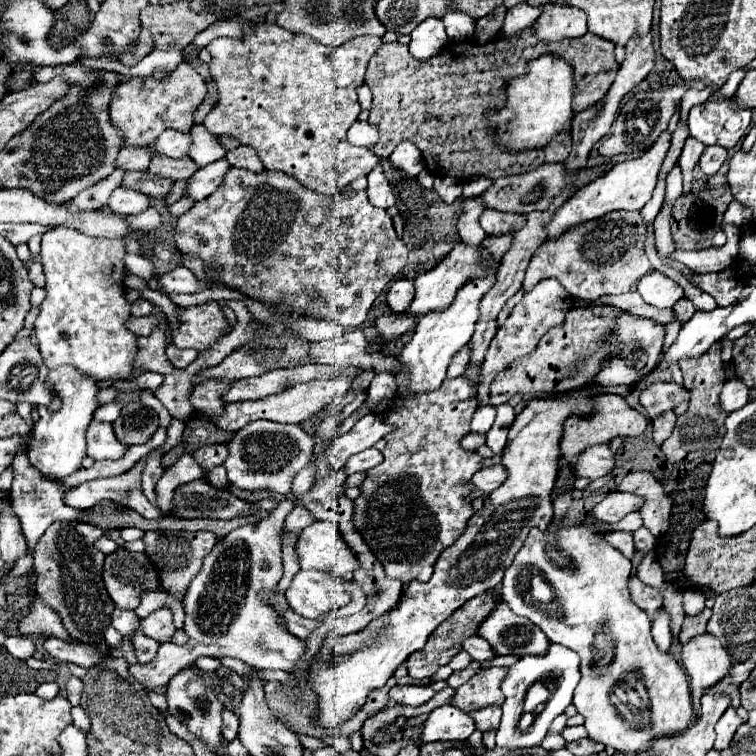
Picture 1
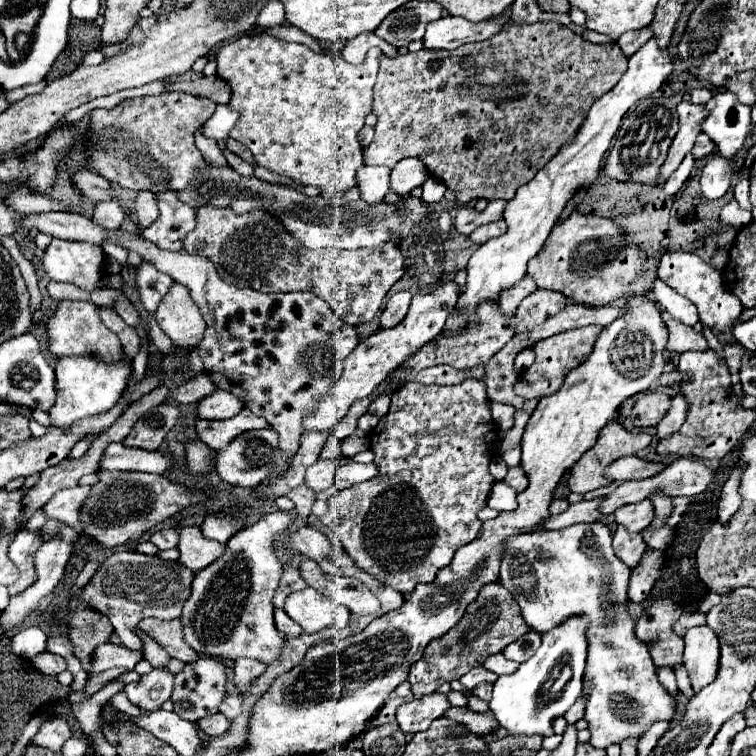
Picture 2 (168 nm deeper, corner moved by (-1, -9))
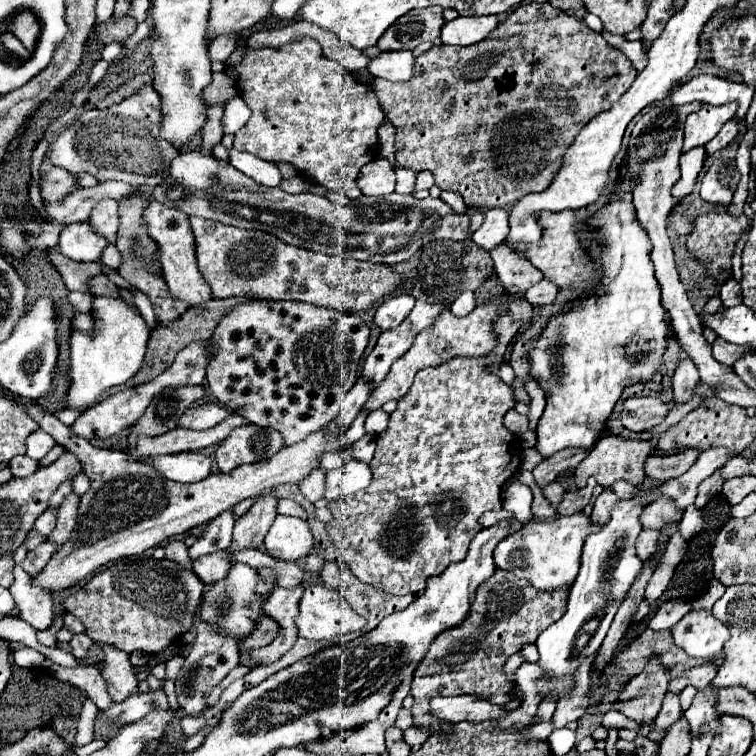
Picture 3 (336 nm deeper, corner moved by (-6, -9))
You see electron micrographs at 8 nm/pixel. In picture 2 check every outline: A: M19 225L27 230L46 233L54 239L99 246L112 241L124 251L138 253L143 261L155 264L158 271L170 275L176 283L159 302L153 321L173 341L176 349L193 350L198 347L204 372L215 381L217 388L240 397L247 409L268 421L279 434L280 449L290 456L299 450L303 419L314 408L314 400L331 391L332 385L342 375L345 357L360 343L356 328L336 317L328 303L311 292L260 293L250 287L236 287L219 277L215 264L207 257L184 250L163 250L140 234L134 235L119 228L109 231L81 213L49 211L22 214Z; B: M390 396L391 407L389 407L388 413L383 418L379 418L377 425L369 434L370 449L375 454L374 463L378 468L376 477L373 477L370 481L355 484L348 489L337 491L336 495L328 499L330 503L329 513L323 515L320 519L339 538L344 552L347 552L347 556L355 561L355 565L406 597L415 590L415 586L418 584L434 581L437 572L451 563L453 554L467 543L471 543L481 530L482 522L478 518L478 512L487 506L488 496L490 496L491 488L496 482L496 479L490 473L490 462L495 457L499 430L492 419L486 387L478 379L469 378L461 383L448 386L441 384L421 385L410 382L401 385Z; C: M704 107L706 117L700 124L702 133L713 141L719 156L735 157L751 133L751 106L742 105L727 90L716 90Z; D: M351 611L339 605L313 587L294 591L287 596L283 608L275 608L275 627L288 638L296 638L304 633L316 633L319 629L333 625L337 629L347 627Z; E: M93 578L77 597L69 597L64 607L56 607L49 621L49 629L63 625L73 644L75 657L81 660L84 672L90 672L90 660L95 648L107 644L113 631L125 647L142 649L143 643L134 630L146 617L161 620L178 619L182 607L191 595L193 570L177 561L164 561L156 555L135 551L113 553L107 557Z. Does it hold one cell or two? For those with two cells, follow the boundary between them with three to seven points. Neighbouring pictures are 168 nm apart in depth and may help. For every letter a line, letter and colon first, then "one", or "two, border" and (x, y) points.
A: two, border (176, 283), (179, 282), (188, 290), (206, 324), (198, 346)
B: one
C: one
D: two, border (283, 608), (284, 612), (304, 632)
E: two, border (82, 592), (81, 597), (83, 601), (101, 612), (114, 630)

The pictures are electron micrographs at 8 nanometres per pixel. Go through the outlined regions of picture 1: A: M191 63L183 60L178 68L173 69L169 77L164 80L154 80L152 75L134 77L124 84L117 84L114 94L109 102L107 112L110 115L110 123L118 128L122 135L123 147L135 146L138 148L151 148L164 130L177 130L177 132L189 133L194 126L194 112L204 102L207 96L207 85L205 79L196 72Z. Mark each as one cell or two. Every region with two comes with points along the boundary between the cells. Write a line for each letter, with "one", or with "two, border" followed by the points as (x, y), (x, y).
A: one

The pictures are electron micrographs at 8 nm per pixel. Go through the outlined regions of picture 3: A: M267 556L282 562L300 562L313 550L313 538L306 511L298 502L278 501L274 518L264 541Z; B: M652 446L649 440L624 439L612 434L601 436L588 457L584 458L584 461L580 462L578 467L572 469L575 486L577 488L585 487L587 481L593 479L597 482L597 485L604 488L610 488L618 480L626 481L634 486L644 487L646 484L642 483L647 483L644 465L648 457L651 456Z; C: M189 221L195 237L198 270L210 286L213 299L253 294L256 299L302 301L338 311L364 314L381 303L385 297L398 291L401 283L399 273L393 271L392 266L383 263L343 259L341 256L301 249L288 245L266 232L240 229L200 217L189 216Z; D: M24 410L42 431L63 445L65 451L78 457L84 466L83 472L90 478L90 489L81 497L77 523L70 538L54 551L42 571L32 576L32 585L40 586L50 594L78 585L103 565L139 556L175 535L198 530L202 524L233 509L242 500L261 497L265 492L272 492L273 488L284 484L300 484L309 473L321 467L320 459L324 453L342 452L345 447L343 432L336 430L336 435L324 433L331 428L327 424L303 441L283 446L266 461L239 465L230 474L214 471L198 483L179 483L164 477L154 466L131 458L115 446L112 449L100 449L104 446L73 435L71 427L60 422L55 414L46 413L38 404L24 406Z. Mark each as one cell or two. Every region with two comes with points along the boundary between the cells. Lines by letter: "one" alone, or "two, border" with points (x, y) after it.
A: two, border (277, 514), (298, 516), (306, 520)
B: one
C: one
D: one

